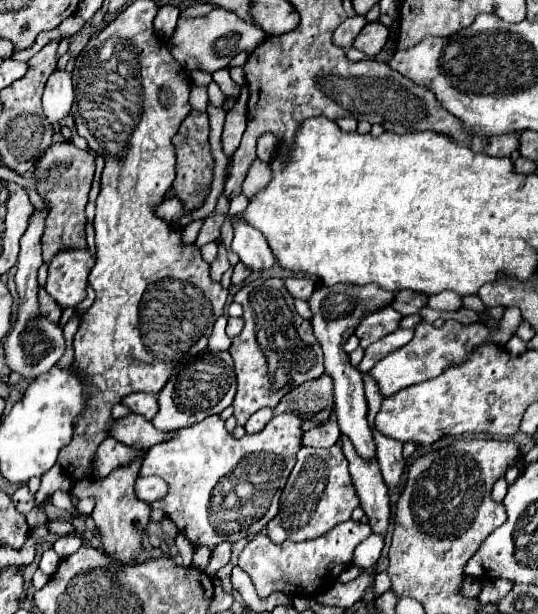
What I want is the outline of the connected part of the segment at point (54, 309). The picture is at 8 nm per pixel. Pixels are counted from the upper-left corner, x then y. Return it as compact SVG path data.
M44 288L40 290L38 298L40 298L40 312L42 312L42 316L46 316L46 318L50 318L52 322L58 324L58 320L62 316L62 308L48 296L48 292Z

